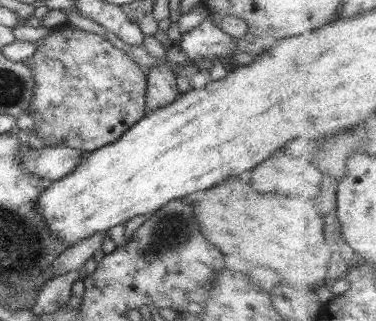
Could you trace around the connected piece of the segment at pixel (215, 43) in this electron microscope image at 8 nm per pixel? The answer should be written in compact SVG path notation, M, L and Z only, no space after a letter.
M209 17L204 19L192 30L180 34L180 52L193 59L210 58L210 56L224 56L236 53L236 43L238 40L245 43L251 42L253 35L246 33L242 38L232 38L224 34L216 25L212 24Z

